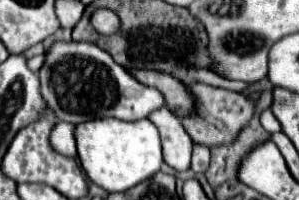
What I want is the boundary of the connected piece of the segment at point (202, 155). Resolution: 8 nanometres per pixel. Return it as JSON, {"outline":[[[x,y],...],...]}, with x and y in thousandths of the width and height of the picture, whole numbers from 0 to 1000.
{"outline":[[[652,725],[645,735],[645,805],[639,805],[639,845],[652,865],[686,865],[699,845],[706,815],[706,755],[679,725]]]}

